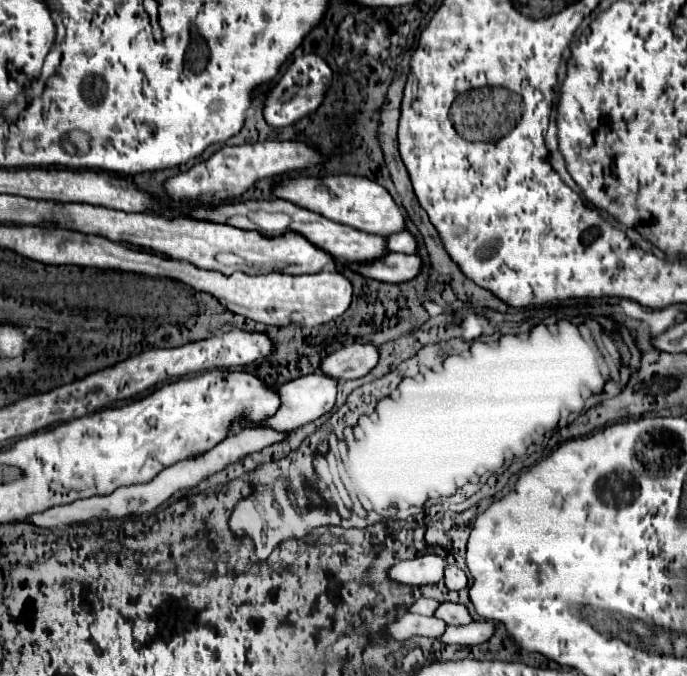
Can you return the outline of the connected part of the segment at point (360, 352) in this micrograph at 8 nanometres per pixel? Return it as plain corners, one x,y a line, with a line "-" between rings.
348,345
320,361
320,373
340,379
360,379
368,375
378,363
378,349
374,345

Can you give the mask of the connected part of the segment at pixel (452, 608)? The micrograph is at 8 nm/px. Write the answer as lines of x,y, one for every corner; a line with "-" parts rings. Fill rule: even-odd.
440,603
434,617
442,619
446,625
468,625
472,621
468,609
460,603

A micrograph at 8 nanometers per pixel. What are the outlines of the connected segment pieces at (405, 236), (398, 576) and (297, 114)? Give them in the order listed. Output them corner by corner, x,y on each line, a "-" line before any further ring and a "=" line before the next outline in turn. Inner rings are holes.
408,231
386,237
386,251
390,253
416,253
416,241
=
420,555
410,561
402,561
390,567
388,577
402,585
428,585
442,581
444,559
438,555
=
302,55
296,57
290,67
286,69
286,73
280,77
280,81
268,89
266,101
264,101
264,119
270,127
286,127
296,123
298,119
306,117
310,111
318,109
318,105
324,99
324,93
330,85
332,79
332,69
326,65
326,61
318,55

